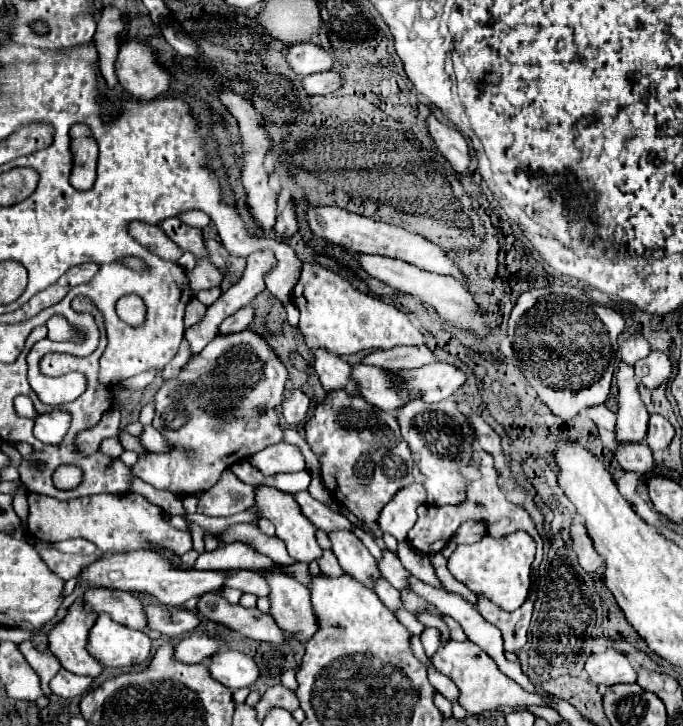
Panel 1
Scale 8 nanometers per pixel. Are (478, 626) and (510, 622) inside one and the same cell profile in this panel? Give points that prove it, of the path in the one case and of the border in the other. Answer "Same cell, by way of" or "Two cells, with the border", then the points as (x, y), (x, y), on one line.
Two cells, with the border (475, 605), (480, 615), (500, 630), (505, 652)

